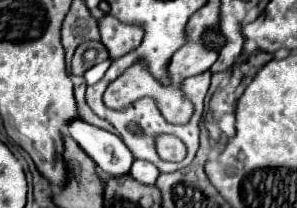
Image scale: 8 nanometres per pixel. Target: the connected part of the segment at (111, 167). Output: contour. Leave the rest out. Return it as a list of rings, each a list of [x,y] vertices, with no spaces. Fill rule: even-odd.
[[[81,118],[71,120],[67,124],[67,130],[103,172],[111,176],[121,176],[129,172],[133,164],[133,154],[125,146],[125,142],[119,140],[117,134],[87,124]]]

